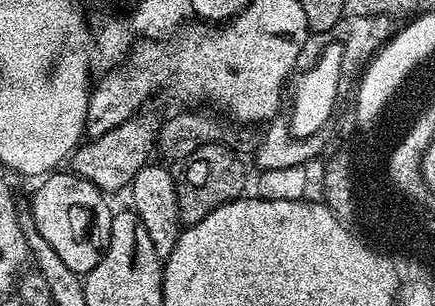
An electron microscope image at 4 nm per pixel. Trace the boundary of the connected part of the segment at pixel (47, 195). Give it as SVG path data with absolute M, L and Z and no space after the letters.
M70 170L54 171L38 184L41 185L33 192L31 209L37 232L51 242L67 267L79 274L89 272L105 255L111 238L114 209L105 201L106 193Z

